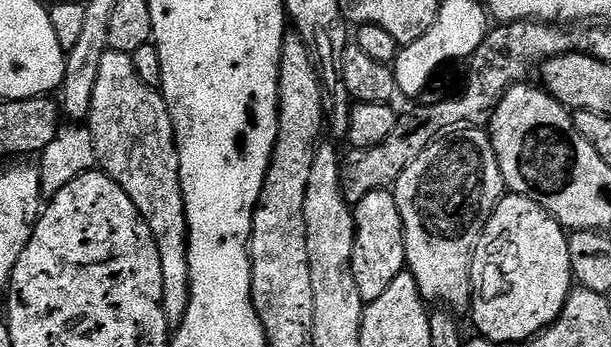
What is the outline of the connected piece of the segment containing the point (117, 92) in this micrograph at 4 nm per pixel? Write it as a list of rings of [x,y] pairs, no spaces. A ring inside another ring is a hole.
[[[109,52],[102,59],[98,70],[98,83],[94,83],[92,109],[86,122],[96,144],[99,168],[114,179],[130,195],[130,203],[138,207],[142,219],[150,227],[158,243],[158,255],[162,259],[162,299],[169,326],[179,326],[188,306],[188,221],[184,217],[184,196],[180,186],[180,164],[176,150],[176,132],[163,96],[157,90],[146,87],[134,71],[131,56]]]

